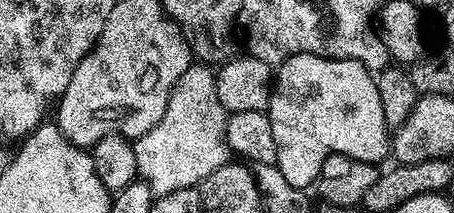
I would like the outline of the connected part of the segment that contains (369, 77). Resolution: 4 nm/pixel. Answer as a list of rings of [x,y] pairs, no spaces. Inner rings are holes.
[[[302,53],[301,55],[293,55],[289,59],[285,59],[283,64],[278,66],[277,72],[273,77],[273,88],[271,90],[271,102],[266,111],[269,123],[273,127],[273,143],[277,143],[277,159],[275,165],[281,171],[281,175],[285,175],[285,179],[289,179],[289,183],[293,183],[293,187],[298,189],[307,189],[314,186],[318,182],[320,174],[324,172],[323,160],[330,153],[340,153],[343,159],[352,161],[364,161],[370,165],[379,163],[379,160],[389,153],[389,130],[385,123],[385,115],[381,115],[381,95],[377,95],[377,83],[373,76],[372,70],[366,69],[359,61],[338,61],[332,57],[318,57],[317,55],[309,55]]]

